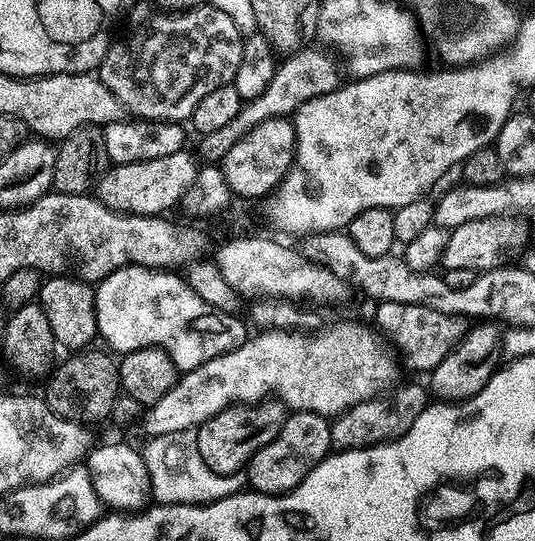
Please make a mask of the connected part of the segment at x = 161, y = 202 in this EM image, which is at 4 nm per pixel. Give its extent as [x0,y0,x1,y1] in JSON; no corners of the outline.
[99,148,199,215]

